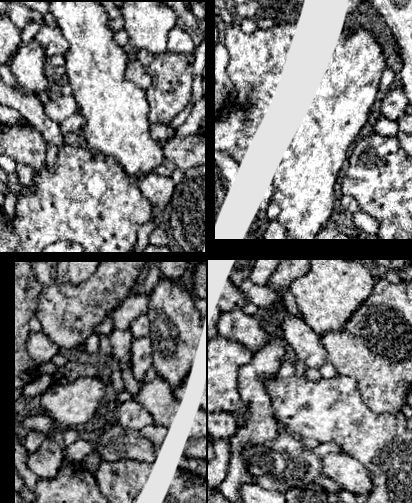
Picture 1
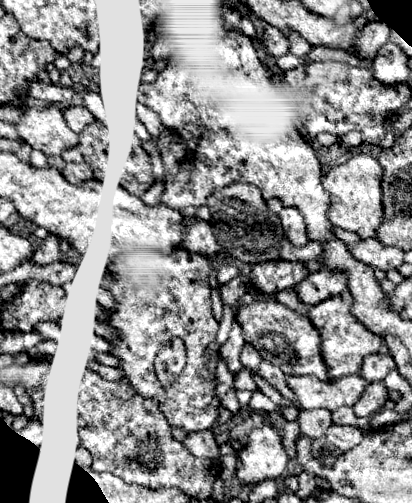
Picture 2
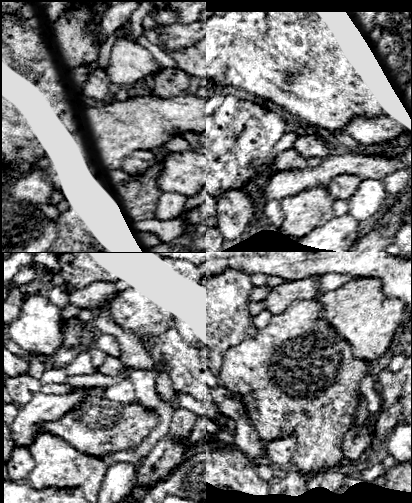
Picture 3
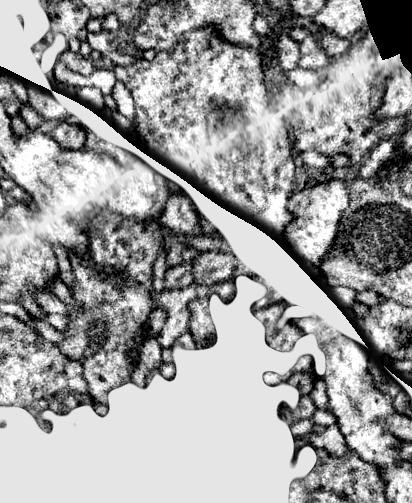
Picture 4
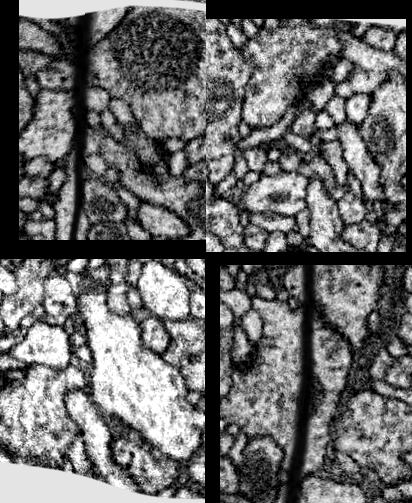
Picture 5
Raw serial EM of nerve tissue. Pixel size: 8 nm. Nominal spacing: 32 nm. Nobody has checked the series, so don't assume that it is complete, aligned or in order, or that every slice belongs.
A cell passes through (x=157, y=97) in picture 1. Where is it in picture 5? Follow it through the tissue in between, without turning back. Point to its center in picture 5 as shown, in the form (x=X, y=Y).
(x=192, y=353)

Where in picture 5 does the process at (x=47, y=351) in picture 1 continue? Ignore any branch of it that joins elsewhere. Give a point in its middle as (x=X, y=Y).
(x=257, y=158)

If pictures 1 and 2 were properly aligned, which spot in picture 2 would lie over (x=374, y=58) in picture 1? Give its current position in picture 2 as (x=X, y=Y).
(x=223, y=26)

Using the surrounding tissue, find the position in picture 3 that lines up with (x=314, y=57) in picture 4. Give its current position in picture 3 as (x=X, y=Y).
(x=287, y=165)

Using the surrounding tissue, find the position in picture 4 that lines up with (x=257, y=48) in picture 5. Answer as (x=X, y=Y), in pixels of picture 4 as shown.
(x=79, y=338)

